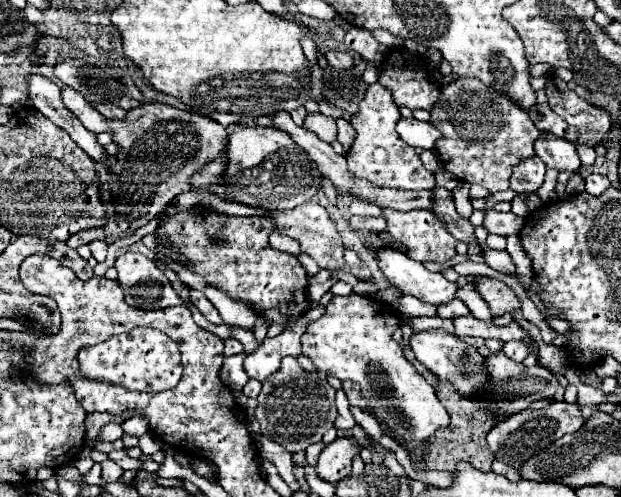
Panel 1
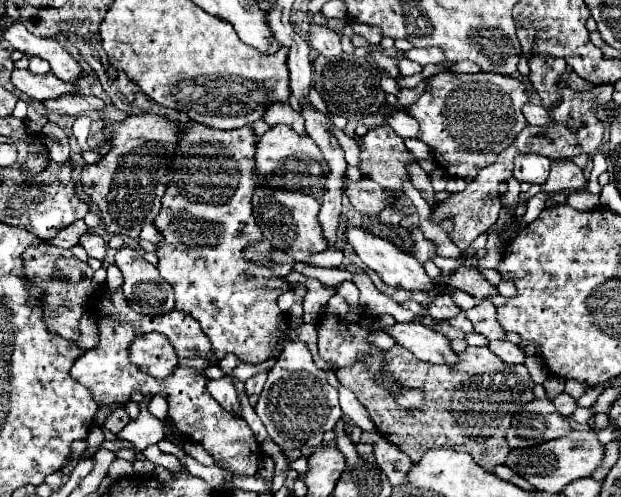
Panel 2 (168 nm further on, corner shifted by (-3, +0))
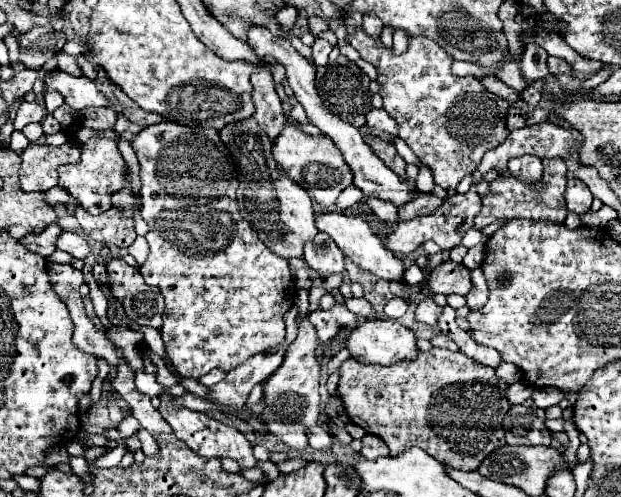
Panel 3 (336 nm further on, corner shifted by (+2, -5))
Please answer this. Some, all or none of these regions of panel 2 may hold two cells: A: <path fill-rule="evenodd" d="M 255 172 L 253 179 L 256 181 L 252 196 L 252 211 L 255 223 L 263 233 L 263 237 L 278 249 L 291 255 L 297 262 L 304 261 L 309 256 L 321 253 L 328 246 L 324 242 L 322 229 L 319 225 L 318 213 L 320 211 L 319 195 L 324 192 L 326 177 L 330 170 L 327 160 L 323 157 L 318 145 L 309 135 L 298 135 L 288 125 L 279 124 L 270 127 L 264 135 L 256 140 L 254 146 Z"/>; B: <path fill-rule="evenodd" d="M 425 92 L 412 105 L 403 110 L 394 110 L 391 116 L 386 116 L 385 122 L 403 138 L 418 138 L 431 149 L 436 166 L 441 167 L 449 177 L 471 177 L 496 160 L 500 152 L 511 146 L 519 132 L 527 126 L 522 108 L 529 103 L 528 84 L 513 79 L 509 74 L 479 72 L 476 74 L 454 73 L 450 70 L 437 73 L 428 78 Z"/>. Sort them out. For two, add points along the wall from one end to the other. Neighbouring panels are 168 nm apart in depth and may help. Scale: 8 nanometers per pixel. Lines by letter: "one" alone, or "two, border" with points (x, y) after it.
A: two, border (256, 184), (265, 183), (275, 188), (285, 188), (317, 195)
B: two, border (403, 110), (417, 121), (417, 137)

